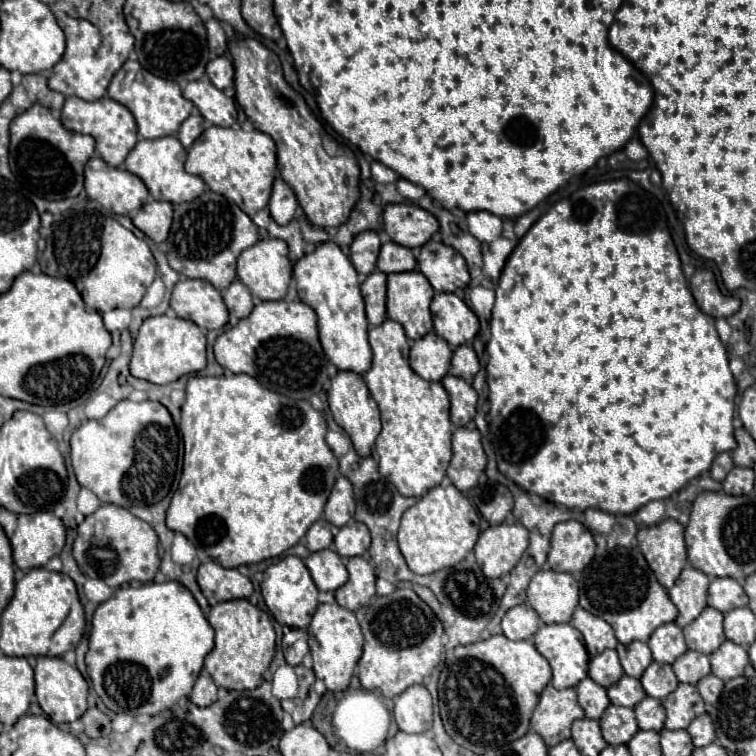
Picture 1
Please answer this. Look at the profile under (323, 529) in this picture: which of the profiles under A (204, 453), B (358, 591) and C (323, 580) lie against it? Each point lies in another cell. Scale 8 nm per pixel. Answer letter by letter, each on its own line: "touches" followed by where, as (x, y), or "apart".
A: touches (310, 527)
B: apart
C: touches (322, 549)

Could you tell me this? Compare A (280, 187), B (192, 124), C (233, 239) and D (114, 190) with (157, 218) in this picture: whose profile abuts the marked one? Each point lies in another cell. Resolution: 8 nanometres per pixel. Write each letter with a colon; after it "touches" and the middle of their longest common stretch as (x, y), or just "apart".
A: apart
B: apart
C: touches (171, 224)
D: touches (142, 205)

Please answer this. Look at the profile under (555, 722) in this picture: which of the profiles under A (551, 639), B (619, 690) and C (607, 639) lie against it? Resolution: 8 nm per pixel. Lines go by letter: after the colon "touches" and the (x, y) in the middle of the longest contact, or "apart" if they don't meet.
A: touches (561, 689)
B: apart
C: apart

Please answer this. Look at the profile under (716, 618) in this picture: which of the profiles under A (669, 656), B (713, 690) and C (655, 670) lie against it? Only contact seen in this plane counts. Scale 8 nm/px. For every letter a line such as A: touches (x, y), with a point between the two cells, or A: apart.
A: touches (684, 638)
B: apart
C: apart

